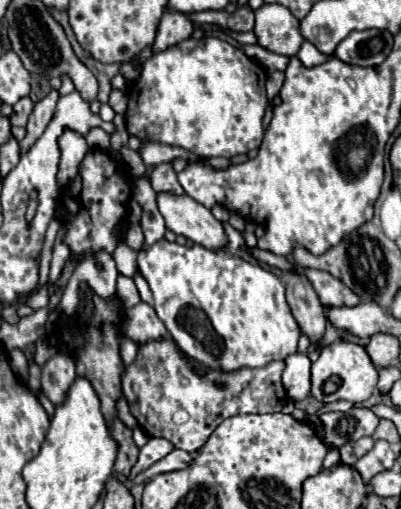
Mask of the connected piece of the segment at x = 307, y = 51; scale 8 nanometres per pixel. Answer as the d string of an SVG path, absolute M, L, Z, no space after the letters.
M304 42L302 48L300 48L300 52L298 52L298 58L300 58L302 64L308 66L308 68L326 62L330 56L334 56L334 54L322 54L322 52L316 50L316 46L312 46L310 42Z

